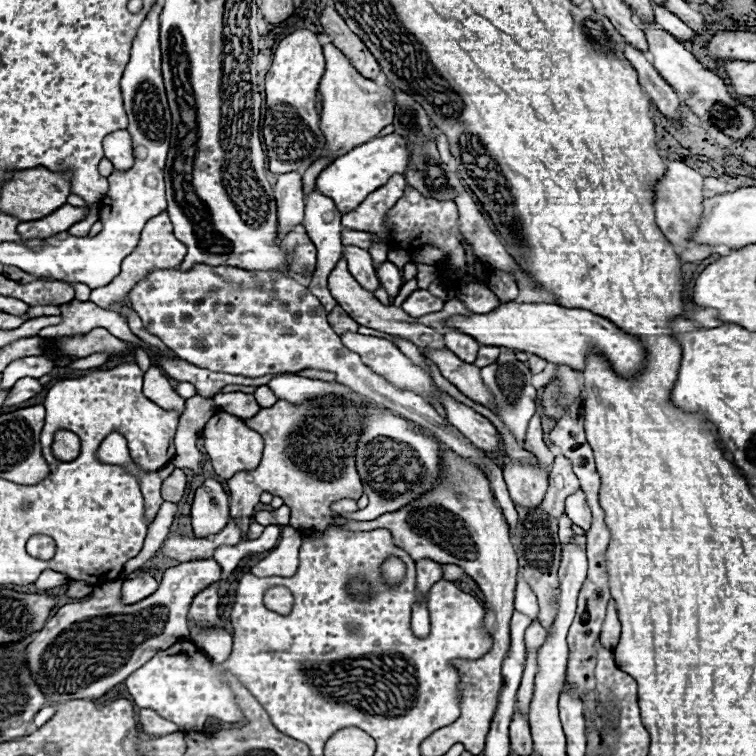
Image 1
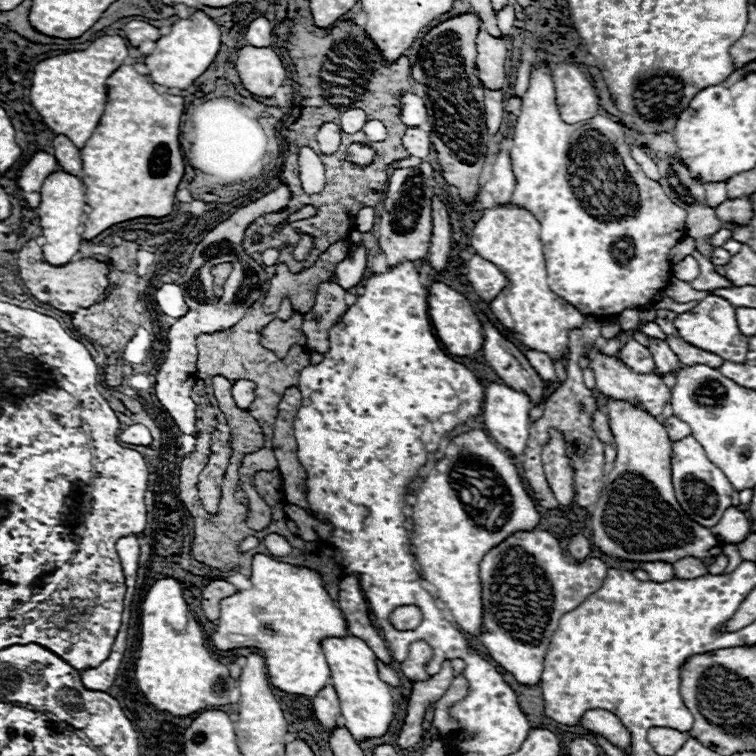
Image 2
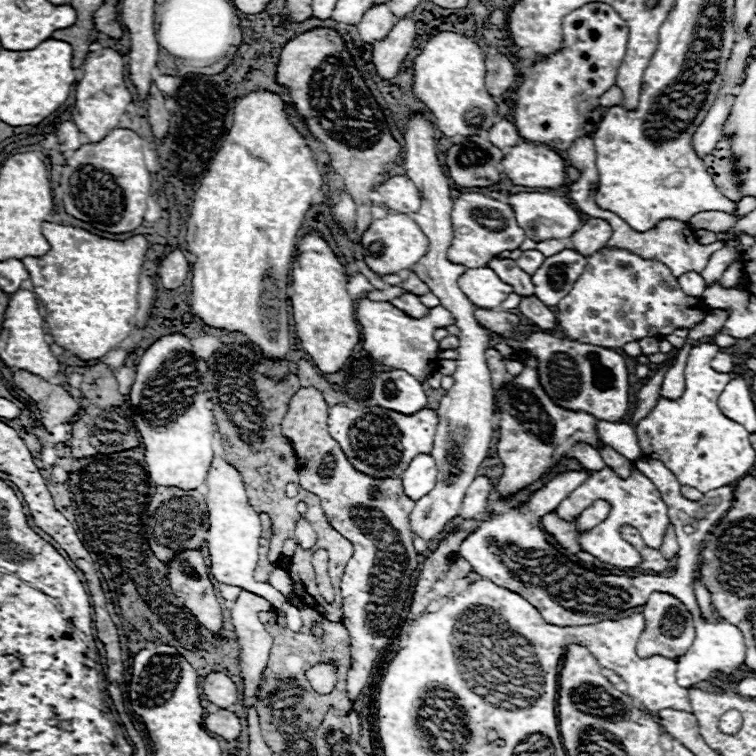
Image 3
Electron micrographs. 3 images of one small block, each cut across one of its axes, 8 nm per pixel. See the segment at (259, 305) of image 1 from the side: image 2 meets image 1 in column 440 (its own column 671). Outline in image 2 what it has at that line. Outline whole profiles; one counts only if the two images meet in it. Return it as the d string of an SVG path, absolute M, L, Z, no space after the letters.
M670 416L666 420L666 432L668 432L668 438L670 442L676 442L676 440L682 440L690 434L690 428L688 424L684 424L682 420L676 420L676 416Z

